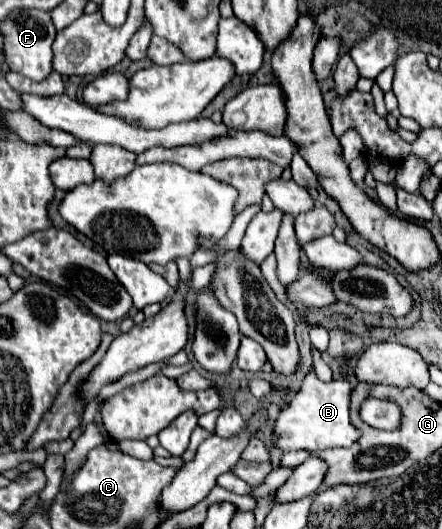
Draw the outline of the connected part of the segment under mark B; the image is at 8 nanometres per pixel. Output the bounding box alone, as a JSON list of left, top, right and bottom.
[274,373,362,451]

